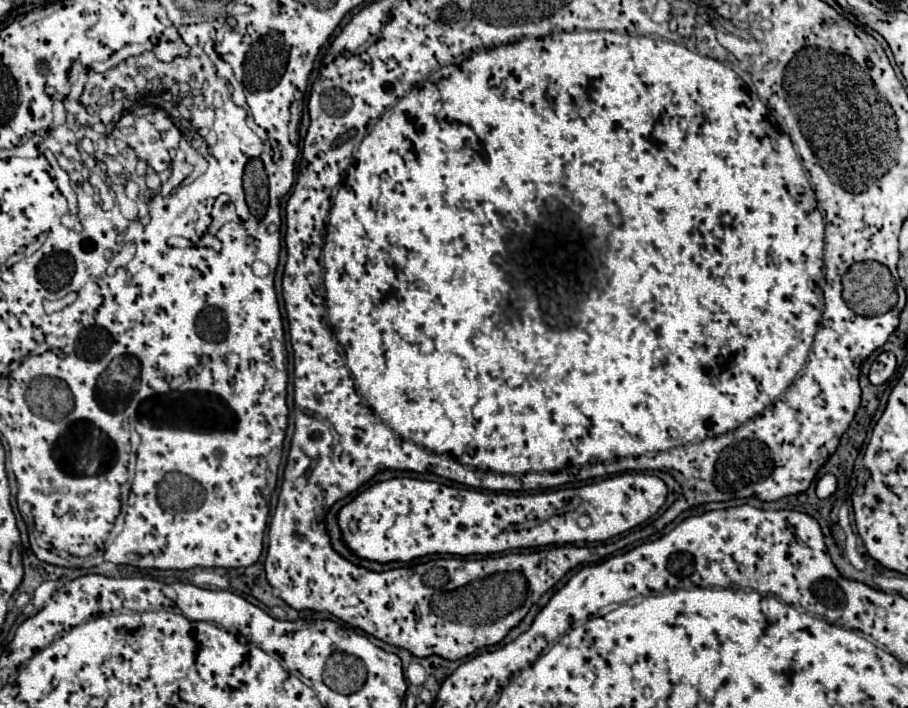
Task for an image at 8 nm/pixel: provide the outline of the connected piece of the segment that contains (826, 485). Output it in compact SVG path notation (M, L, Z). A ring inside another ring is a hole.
M824 475L818 483L816 483L816 495L820 499L830 497L836 491L836 477L834 475Z

